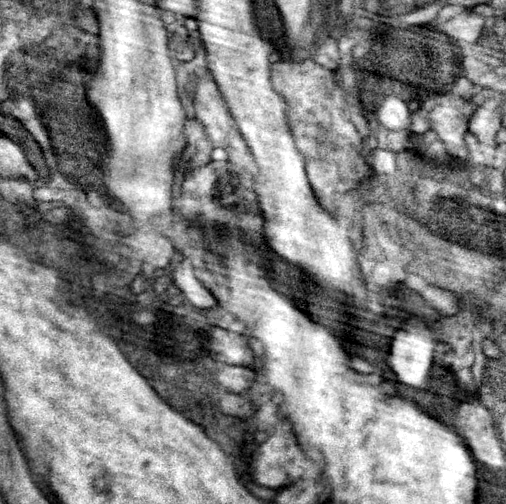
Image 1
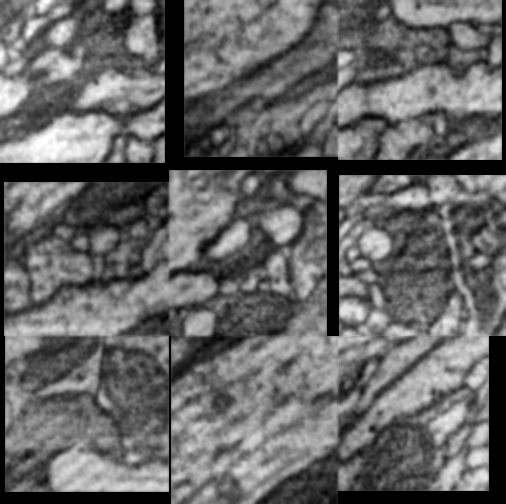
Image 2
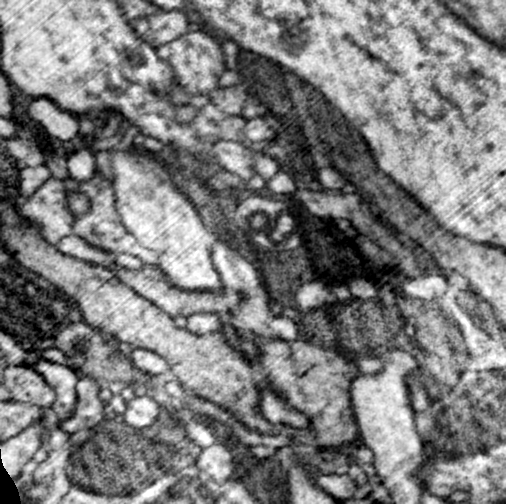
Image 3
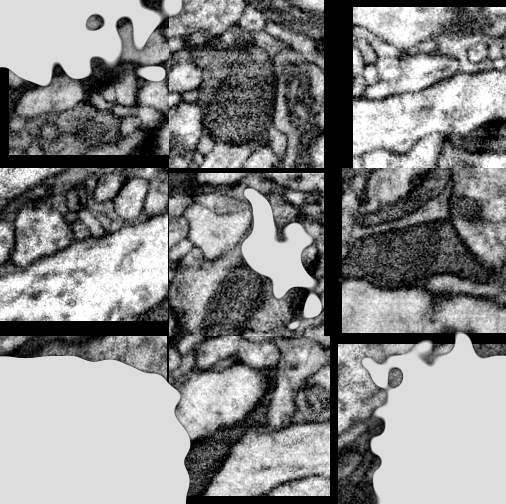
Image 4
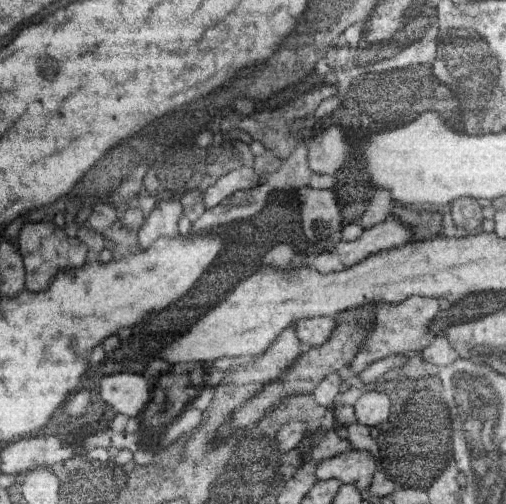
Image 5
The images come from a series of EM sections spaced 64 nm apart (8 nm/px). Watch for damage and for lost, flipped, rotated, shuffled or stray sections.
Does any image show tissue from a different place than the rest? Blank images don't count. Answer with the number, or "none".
none

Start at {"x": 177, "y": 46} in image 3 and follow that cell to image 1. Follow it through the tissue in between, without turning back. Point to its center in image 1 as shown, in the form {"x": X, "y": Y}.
{"x": 277, "y": 462}

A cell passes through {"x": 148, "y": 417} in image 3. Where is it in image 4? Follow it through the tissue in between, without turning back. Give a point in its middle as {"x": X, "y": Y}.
{"x": 186, "y": 77}

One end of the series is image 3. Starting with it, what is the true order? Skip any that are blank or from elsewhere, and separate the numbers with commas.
3, 2, 5, 1, 4

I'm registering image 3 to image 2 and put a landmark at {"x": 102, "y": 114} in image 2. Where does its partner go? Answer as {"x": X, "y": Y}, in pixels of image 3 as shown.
{"x": 225, "y": 283}

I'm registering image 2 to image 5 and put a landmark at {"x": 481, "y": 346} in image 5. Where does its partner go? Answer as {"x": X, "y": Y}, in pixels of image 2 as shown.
{"x": 482, "y": 184}

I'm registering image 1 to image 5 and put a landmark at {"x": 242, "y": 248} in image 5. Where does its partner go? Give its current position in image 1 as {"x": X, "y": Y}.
{"x": 251, "y": 264}

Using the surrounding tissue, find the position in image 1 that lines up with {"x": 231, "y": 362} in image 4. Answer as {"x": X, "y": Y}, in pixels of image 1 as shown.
{"x": 206, "y": 273}

